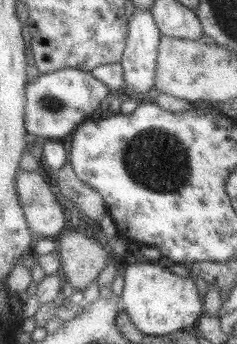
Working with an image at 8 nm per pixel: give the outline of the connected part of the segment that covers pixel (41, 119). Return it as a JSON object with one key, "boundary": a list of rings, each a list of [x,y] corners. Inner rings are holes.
{"boundary":[[[64,67],[60,70],[38,74],[24,88],[24,128],[27,134],[48,140],[61,141],[71,134],[78,124],[89,119],[92,112],[110,96],[110,91],[90,72]]]}

